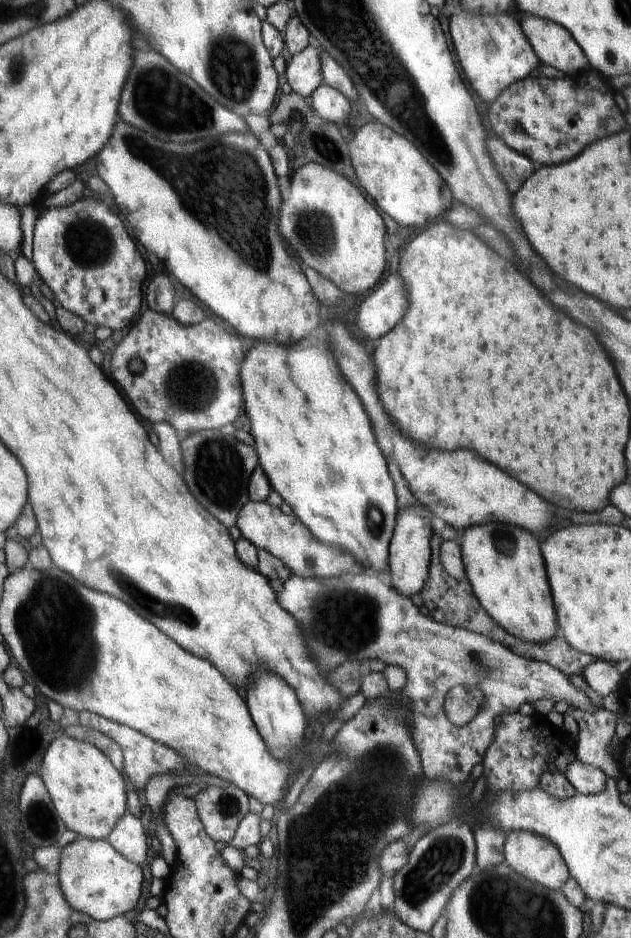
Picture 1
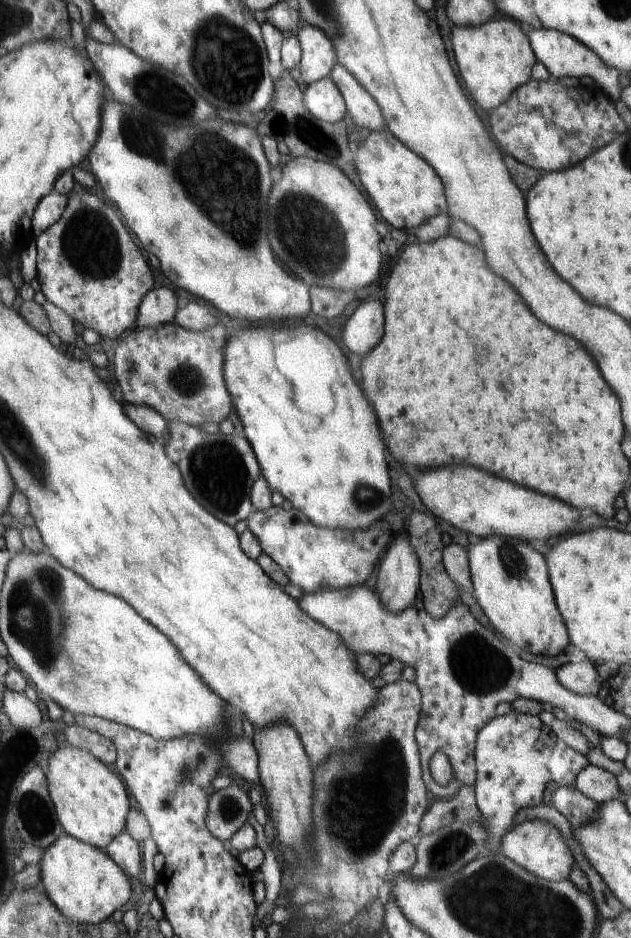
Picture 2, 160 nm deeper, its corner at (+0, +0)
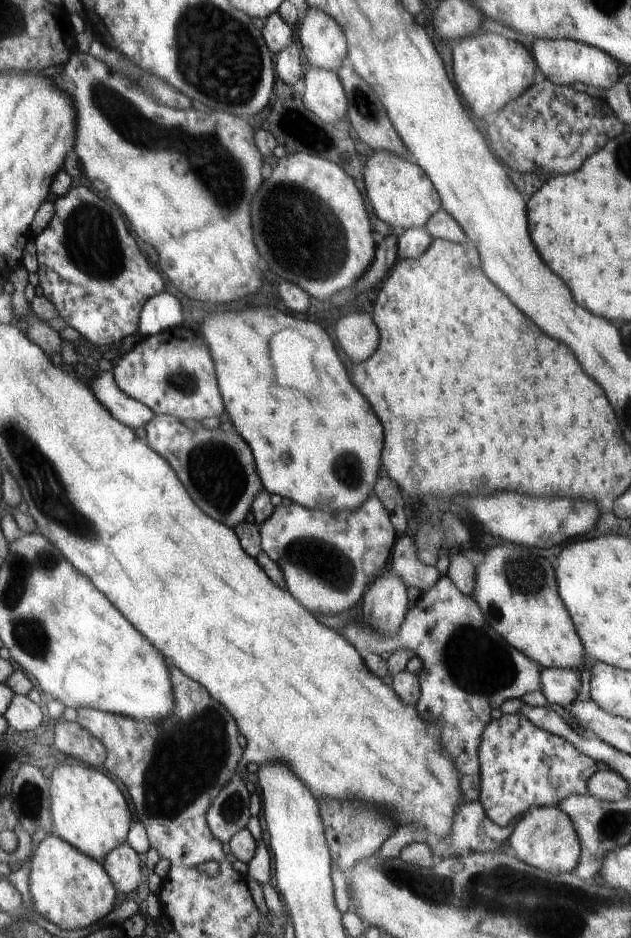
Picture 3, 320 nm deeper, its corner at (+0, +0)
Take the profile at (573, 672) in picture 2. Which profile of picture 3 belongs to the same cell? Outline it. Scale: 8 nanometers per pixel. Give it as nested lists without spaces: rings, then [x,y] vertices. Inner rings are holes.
[[[542,669],[542,694],[546,697],[549,706],[562,706],[566,709],[574,703],[576,692],[580,688],[578,676],[572,669]]]

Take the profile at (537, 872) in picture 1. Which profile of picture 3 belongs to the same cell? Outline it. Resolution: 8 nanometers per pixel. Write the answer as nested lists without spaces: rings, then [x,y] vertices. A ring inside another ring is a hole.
[[[543,806],[524,814],[515,826],[508,843],[510,852],[522,862],[549,873],[572,873],[579,866],[580,847],[576,838],[576,830],[571,818],[558,806]]]

